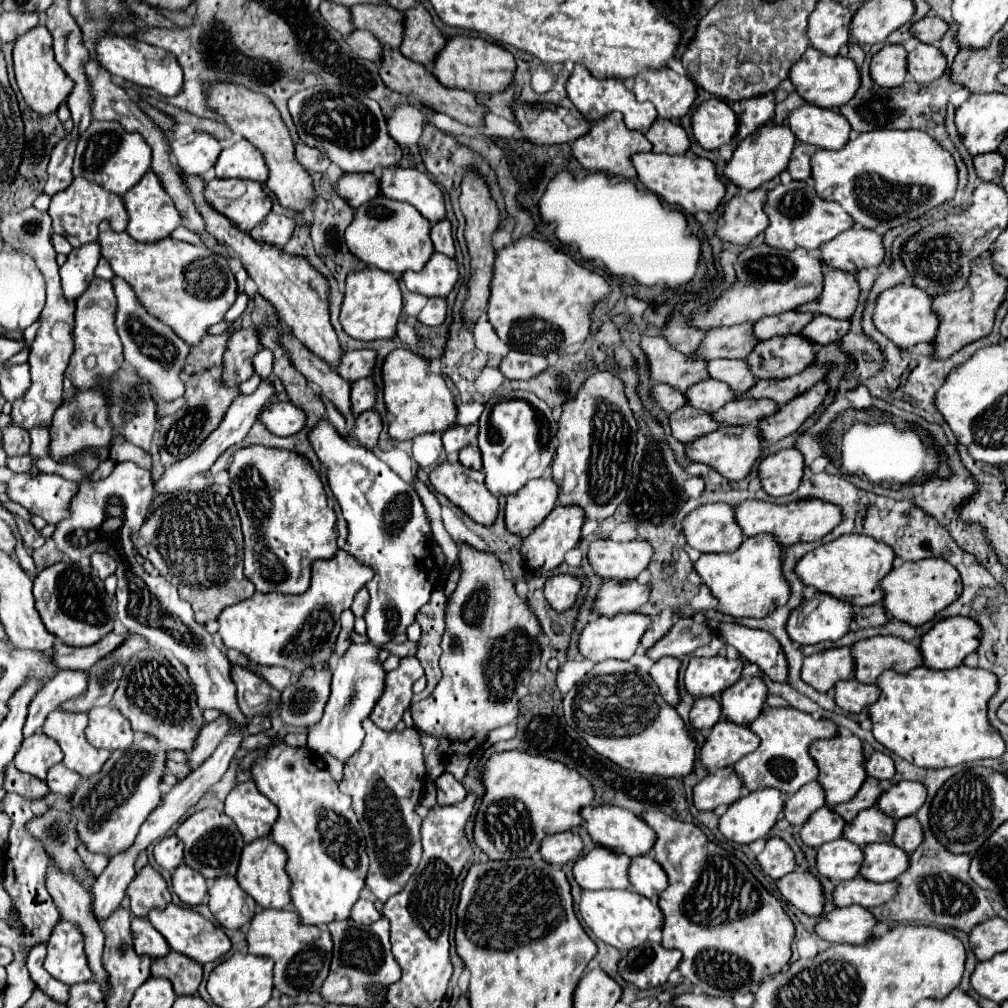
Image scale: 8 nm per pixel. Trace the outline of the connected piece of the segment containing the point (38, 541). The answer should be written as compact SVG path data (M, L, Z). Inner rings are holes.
M17 518L17 526L19 526L19 534L21 534L21 538L29 550L37 550L45 544L45 538L41 536L41 532L35 530L35 526L31 522Z

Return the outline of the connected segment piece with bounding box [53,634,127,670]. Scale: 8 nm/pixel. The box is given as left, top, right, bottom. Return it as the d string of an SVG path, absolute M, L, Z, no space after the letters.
M107 634L99 642L91 646L67 646L61 642L55 642L55 652L53 652L53 662L57 664L59 670L69 668L69 670L89 670L97 660L105 658L113 650L117 650L123 642L127 640L127 634Z

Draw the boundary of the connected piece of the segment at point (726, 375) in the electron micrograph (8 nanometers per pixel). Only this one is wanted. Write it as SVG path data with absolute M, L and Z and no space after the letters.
M711 360L709 374L715 380L727 382L737 394L745 394L755 386L755 376L745 360Z

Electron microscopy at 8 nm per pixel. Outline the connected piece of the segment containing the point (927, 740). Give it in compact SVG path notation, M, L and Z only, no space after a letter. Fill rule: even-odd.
M965 664L951 670L919 666L905 674L885 670L877 686L881 688L881 696L869 706L873 736L911 764L945 768L983 758L1001 758L1005 754L1005 740L999 732L991 730L987 714L987 704L999 688L993 672Z

